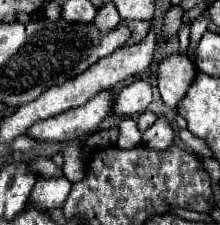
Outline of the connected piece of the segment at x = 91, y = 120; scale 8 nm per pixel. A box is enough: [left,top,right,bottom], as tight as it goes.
[28,88,116,142]

